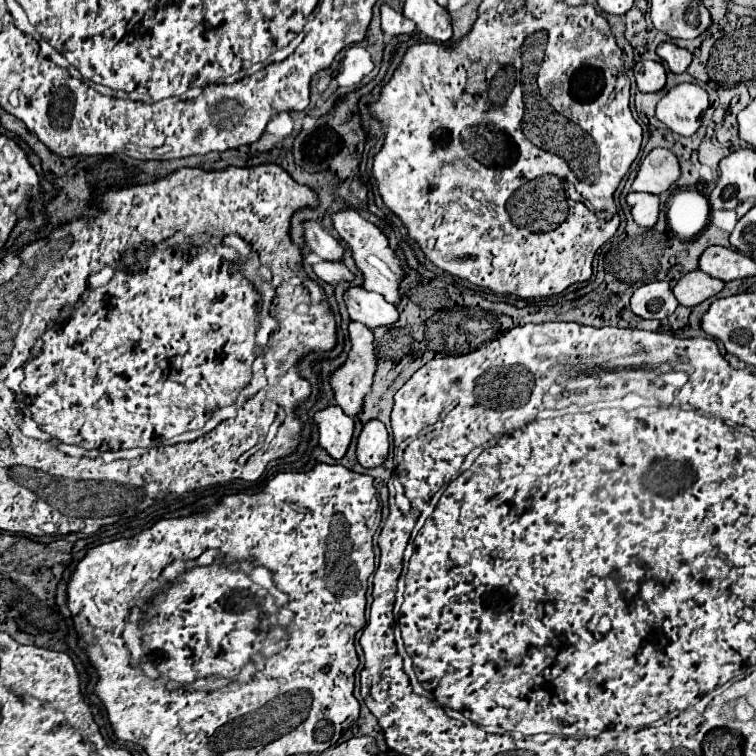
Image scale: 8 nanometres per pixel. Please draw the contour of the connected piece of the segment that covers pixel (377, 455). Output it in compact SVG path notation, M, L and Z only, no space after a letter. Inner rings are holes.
M369 420L367 424L363 424L363 430L357 438L357 462L365 468L373 468L387 458L387 452L389 440L383 422Z

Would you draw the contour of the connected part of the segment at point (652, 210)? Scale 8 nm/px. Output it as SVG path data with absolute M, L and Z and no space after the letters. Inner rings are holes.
M629 192L627 204L631 208L631 216L637 226L651 228L657 222L659 214L659 196L649 193Z

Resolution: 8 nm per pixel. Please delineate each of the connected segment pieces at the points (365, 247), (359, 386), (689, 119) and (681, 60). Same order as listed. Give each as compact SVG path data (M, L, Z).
M347 206L343 210L337 210L331 214L331 224L337 230L339 238L345 242L345 246L349 248L355 266L359 268L361 276L363 276L363 288L365 290L373 290L385 296L385 300L389 300L391 304L397 304L399 300L399 282L403 278L403 270L399 266L399 260L395 258L393 250L387 244L387 236L371 222L363 220L357 210L353 206Z
M351 320L349 322L349 340L351 340L351 352L347 360L329 376L329 384L335 396L335 402L347 412L347 416L355 416L361 410L361 400L371 388L373 382L373 372L375 372L375 352L373 352L373 334L371 330L361 324Z
M697 84L673 86L657 104L655 118L681 136L691 136L701 126L701 116L709 108L707 92Z
M663 42L663 44L659 44L657 54L661 56L663 62L667 62L669 70L675 72L675 74L685 72L687 66L691 64L691 52L687 52L685 48L675 46L673 42Z

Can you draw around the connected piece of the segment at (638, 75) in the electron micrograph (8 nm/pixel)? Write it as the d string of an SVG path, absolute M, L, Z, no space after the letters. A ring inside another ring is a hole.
M639 60L633 68L637 88L641 92L657 92L665 86L665 68L653 60Z

